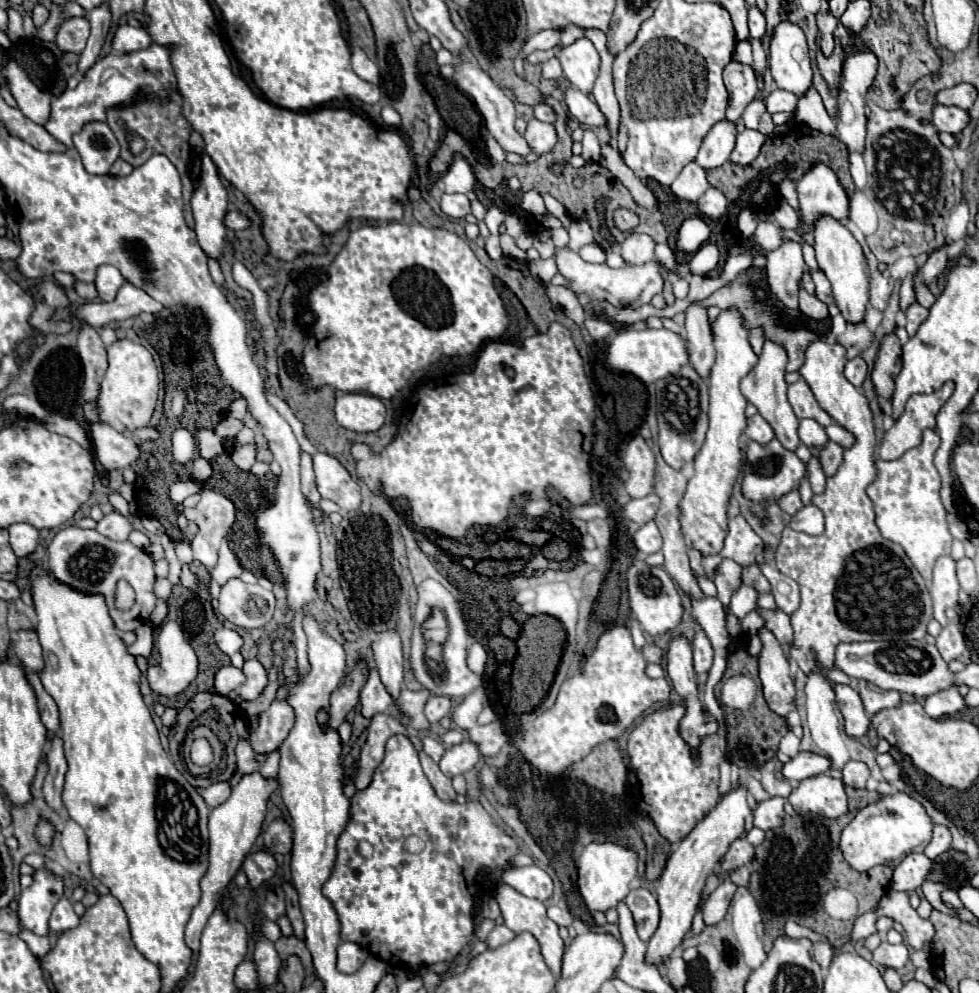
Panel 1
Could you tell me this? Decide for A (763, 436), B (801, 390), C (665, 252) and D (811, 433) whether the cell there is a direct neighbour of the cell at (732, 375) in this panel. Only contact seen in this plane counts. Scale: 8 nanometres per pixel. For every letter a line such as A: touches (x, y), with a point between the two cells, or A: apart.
A: touches (746, 427)
B: apart
C: apart
D: apart

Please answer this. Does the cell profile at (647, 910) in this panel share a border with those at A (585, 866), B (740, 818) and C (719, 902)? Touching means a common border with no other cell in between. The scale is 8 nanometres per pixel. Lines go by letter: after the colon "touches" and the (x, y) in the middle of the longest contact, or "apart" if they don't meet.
A: touches (628, 892)
B: touches (659, 916)
C: apart

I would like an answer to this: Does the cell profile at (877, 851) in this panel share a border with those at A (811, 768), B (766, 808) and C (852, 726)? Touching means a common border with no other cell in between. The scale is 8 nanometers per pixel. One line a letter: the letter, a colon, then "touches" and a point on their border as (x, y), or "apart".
A: apart
B: apart
C: apart

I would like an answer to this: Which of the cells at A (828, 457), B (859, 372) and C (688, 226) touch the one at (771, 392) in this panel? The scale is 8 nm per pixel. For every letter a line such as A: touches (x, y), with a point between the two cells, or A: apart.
A: apart
B: apart
C: apart

